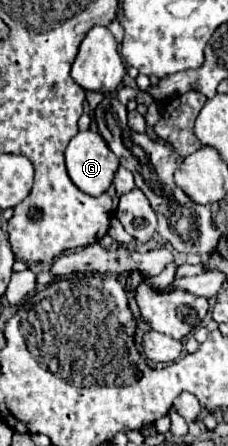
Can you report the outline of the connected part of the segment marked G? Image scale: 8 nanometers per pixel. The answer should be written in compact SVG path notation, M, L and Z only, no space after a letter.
M91 130L71 138L65 150L65 162L71 182L89 196L107 192L119 168L119 160L109 150L107 142Z

